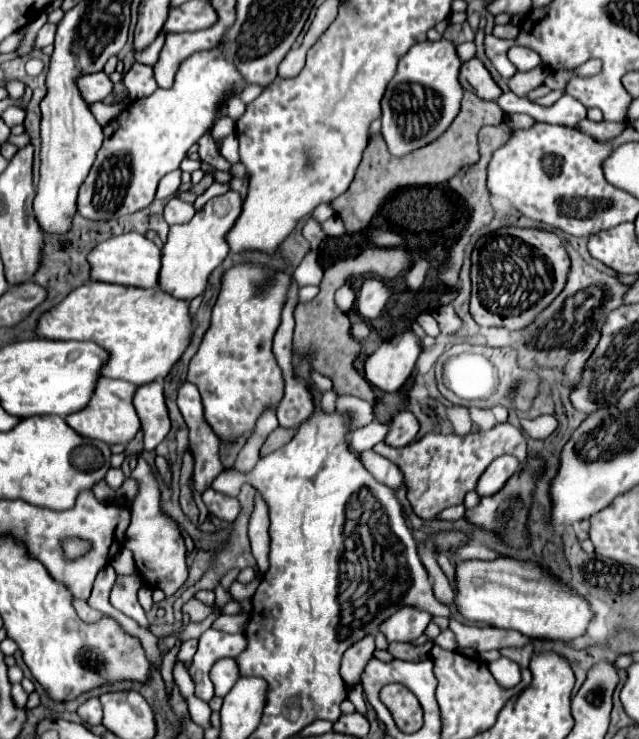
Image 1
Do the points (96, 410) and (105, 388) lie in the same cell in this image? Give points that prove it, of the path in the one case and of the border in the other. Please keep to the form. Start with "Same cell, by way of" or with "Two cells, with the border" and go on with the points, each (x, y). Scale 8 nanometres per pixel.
Same cell, by way of (104, 402)

